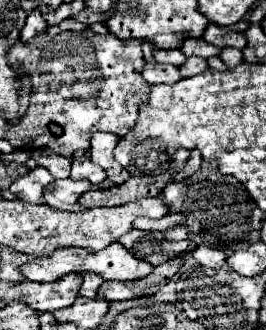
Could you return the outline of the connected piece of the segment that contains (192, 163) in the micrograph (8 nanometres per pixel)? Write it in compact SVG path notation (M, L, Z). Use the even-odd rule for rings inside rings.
M196 148L190 150L190 158L188 158L186 166L176 174L176 180L184 180L186 176L192 176L192 174L200 168L200 164L202 164L202 156L200 156L200 152L198 152Z

